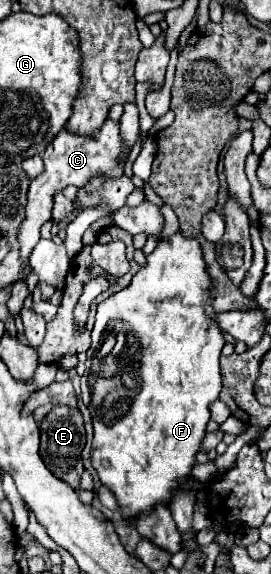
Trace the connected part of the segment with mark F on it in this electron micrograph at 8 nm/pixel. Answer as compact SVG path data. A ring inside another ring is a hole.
M176 232L170 238L160 240L156 250L146 256L148 264L140 268L140 272L132 278L132 284L126 286L124 290L112 294L104 302L98 304L96 312L96 322L92 328L92 346L88 350L88 360L86 360L86 372L82 376L82 402L88 406L92 414L92 424L94 424L94 440L92 440L92 466L98 472L100 482L116 496L116 502L120 506L122 518L128 522L134 522L140 518L140 514L152 512L154 506L164 504L170 506L174 494L178 490L190 490L194 484L192 478L192 468L196 464L196 454L202 450L202 438L206 434L206 424L210 420L210 410L208 404L214 402L220 394L222 388L222 376L220 376L220 352L224 346L224 336L222 330L216 326L214 318L208 314L210 306L210 288L212 280L208 278L206 264L202 260L202 250L196 240L186 240L180 232Z

